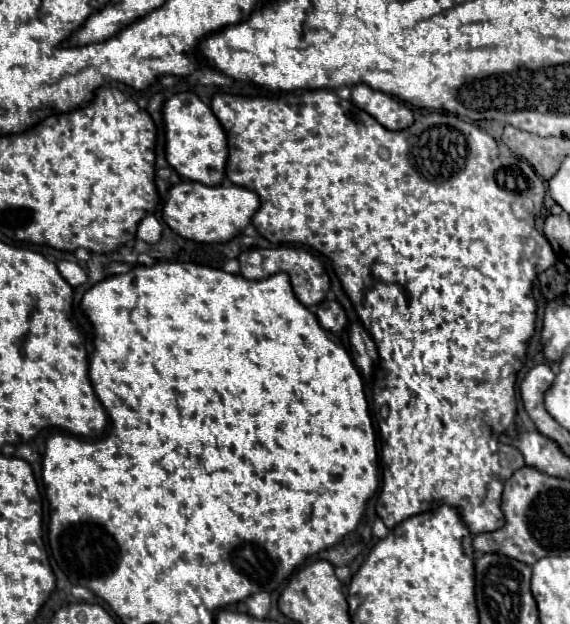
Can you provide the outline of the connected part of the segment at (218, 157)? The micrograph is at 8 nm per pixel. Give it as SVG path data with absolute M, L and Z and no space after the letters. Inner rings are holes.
M176 93L164 105L166 123L166 159L176 173L188 181L204 185L220 185L226 177L226 131L214 117L212 109L206 107L196 93Z

